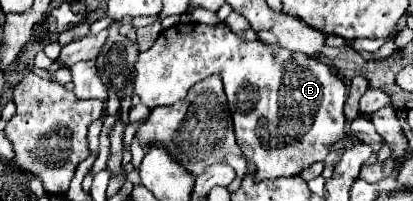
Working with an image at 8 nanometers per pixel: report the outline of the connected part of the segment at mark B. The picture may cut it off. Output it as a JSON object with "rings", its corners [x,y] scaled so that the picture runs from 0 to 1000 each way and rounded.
{"rings":[[[424,119],[409,149],[395,149],[356,259],[337,269],[327,348],[327,468],[337,468],[341,507],[366,547],[443,498],[453,478],[453,448],[487,408],[487,388],[530,358],[559,537],[569,697],[593,796],[617,826],[617,896],[714,876],[753,816],[782,806],[797,766],[801,716],[845,706],[845,597],[831,577],[840,438],[811,368],[801,368],[787,308],[690,239],[646,229],[627,199],[598,209],[550,129],[511,139],[496,119]]]}

